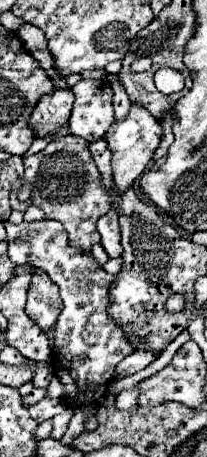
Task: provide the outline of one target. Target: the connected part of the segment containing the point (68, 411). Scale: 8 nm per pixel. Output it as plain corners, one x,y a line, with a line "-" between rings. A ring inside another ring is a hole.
66,406
62,414
58,414
58,416
52,418
52,424
54,424
54,430
52,430
52,434
50,434
52,438
60,440
60,438
64,436
64,432
66,432
66,428
68,428
68,422
70,422
72,414
74,414
74,408
72,408
72,406

